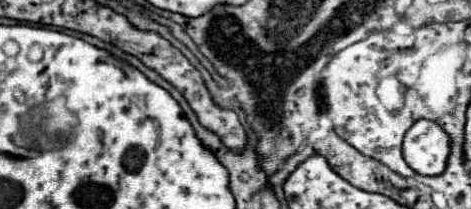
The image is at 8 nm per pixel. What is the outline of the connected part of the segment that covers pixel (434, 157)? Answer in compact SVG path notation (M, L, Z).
M427 119L417 121L405 135L403 157L419 175L441 175L449 159L451 143L445 131Z

